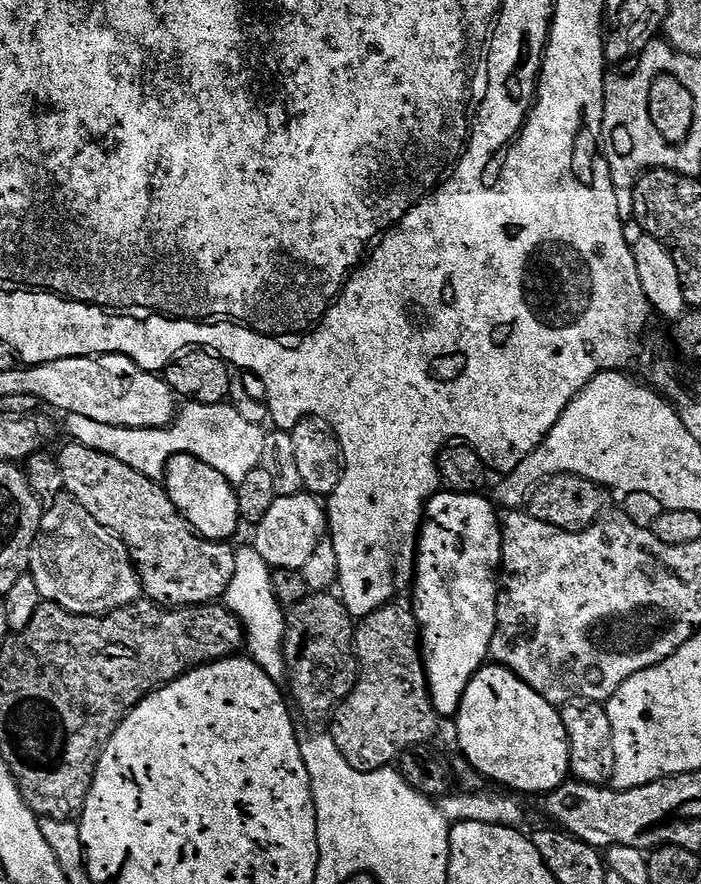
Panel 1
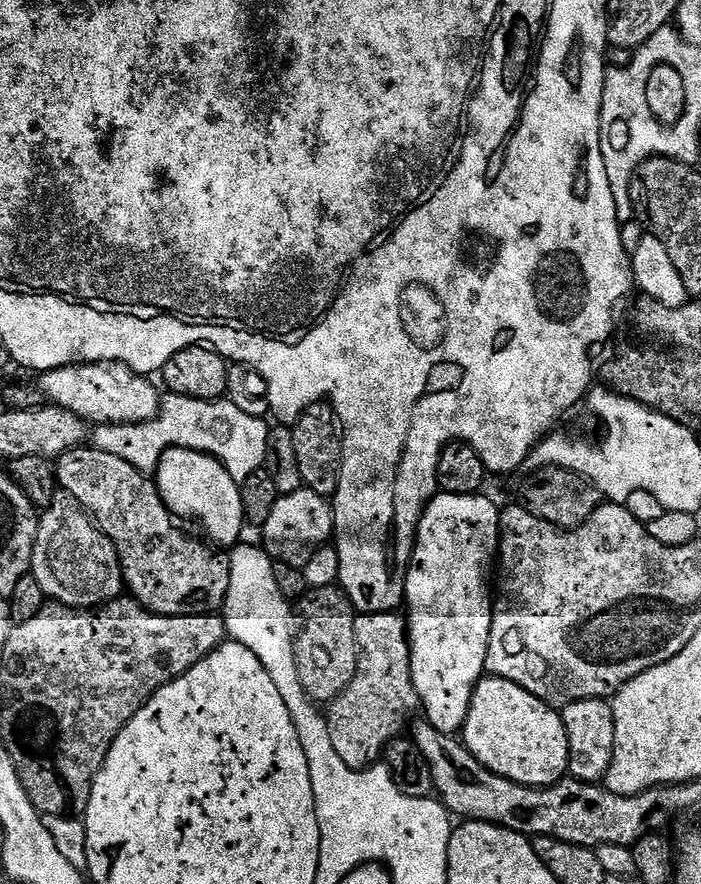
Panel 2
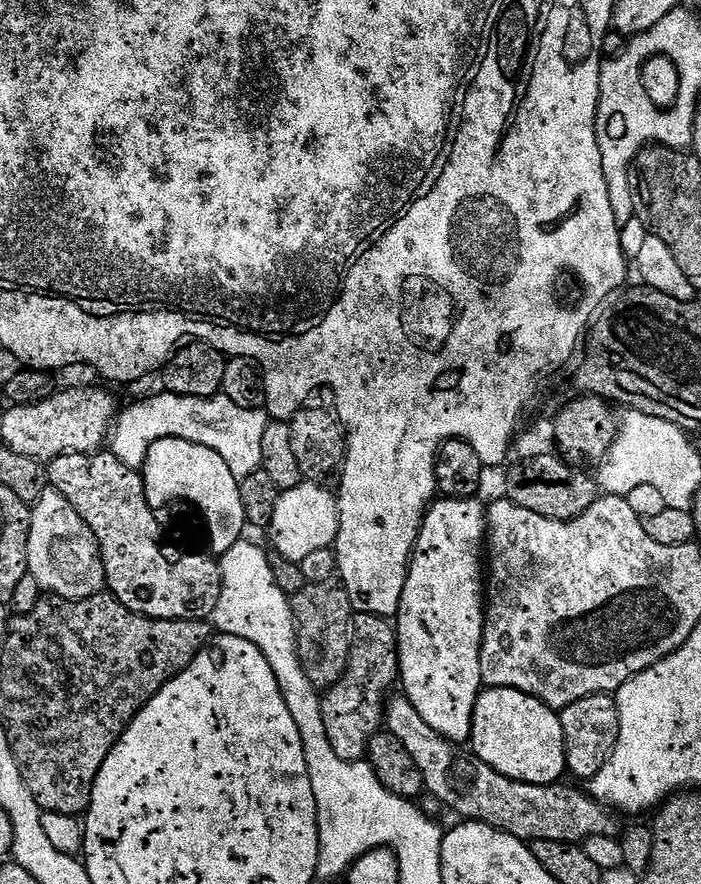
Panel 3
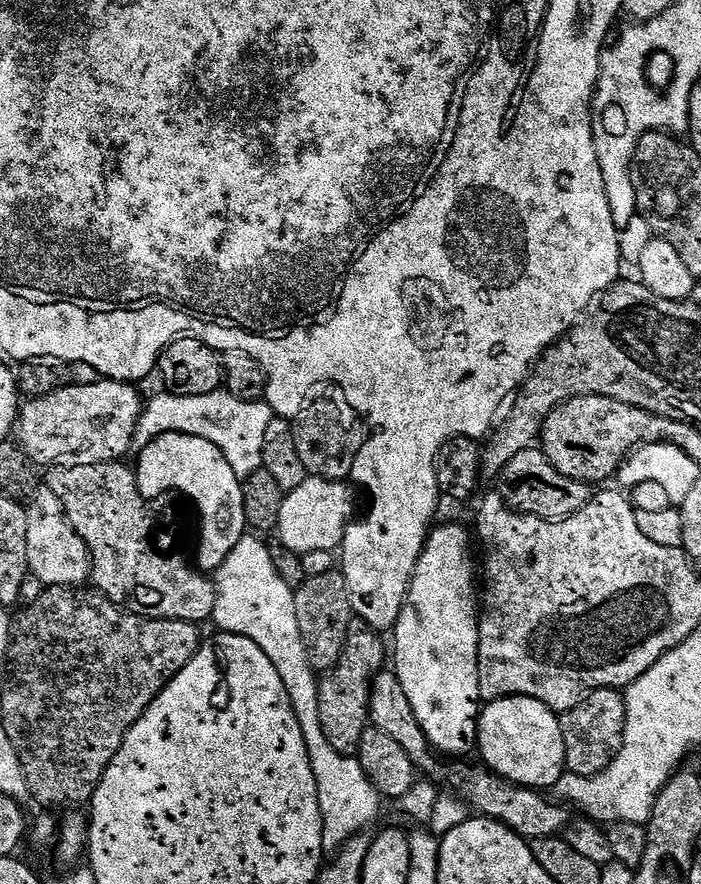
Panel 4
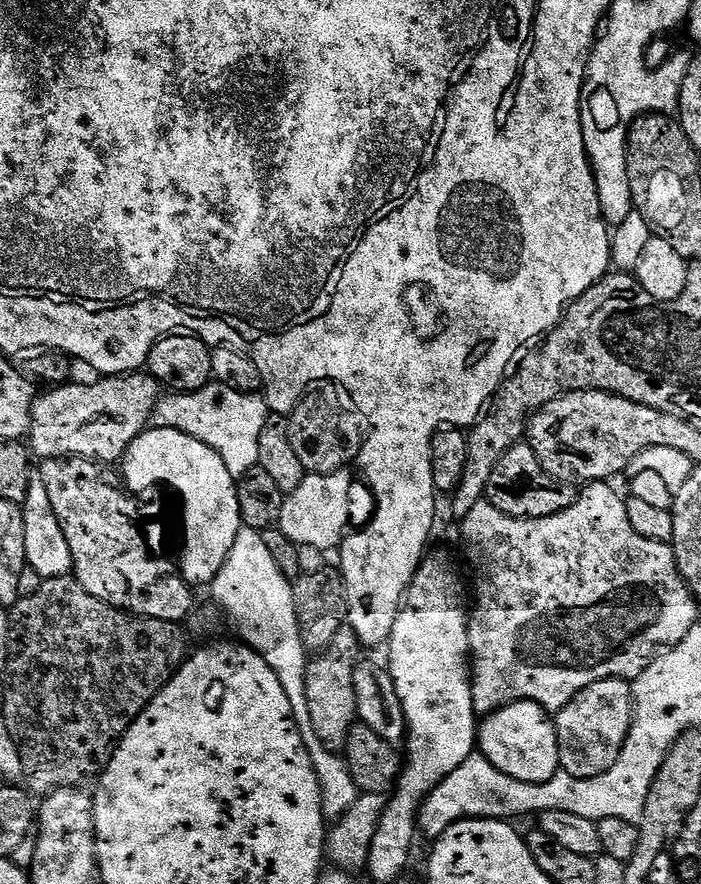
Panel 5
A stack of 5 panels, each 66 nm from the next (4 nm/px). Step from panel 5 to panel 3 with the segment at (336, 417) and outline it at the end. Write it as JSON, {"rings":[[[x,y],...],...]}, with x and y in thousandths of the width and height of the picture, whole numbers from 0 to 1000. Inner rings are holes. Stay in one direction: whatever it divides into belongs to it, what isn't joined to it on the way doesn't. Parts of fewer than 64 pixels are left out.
{"rings":[[[452,441],[434,454],[429,462],[415,472],[419,514],[425,517],[425,532],[441,548],[464,550],[484,544],[496,515],[496,494],[491,474],[479,458],[479,448],[472,441]]]}

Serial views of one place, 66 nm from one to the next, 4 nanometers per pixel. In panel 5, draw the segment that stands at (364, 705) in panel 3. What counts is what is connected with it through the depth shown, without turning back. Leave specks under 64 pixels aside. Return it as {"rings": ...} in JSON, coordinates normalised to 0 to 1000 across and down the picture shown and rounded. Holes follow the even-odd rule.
{"rings":[[[499,708],[488,709],[476,717],[476,726],[455,739],[452,747],[439,752],[437,762],[437,792],[441,795],[442,811],[454,835],[465,848],[485,853],[496,838],[496,827],[509,818],[508,785],[505,783],[505,760],[516,745],[516,727]]]}

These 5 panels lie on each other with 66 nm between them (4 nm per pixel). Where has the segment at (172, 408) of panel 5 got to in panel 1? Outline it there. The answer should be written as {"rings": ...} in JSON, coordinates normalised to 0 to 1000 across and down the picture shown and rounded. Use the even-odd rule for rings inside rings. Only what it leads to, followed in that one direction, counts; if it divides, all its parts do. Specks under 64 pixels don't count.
{"rings":[[[325,455],[264,456],[255,463],[251,474],[238,484],[151,482],[151,477],[133,477],[118,468],[96,468],[90,475],[98,499],[128,505],[128,509],[140,509],[146,514],[157,514],[157,518],[180,523],[185,532],[197,532],[197,536],[208,536],[208,541],[227,544],[234,542],[234,534],[244,516],[271,514],[305,527],[305,532],[315,534],[332,550],[344,548],[351,536],[357,536],[357,532],[371,528],[374,500],[379,492],[372,481],[351,477],[351,473],[345,473],[345,468],[340,468],[340,464],[334,464]]]}

